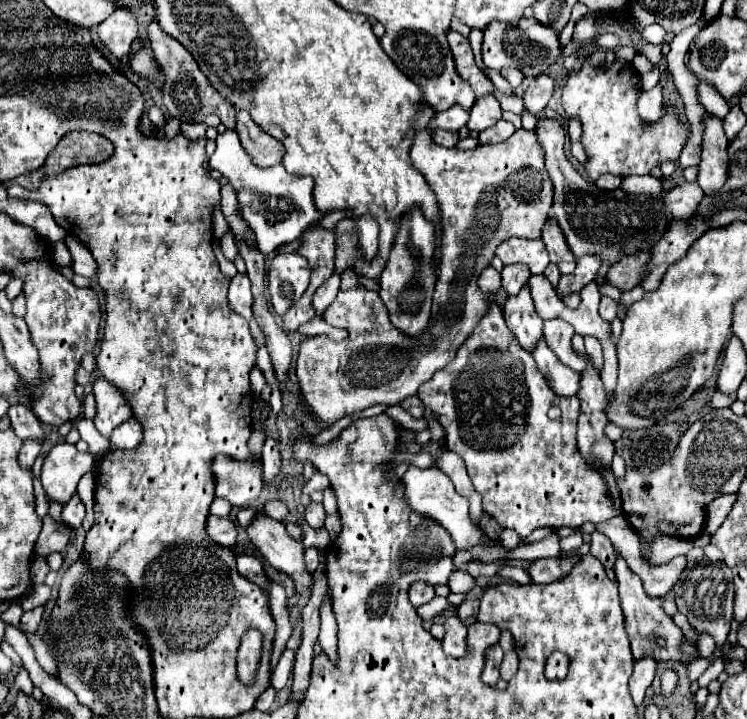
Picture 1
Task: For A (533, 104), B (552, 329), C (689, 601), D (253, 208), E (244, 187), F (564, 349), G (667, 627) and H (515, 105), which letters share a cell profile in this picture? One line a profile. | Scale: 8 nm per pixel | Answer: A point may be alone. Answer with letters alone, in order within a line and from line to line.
A
B F
C
D E
G
H

